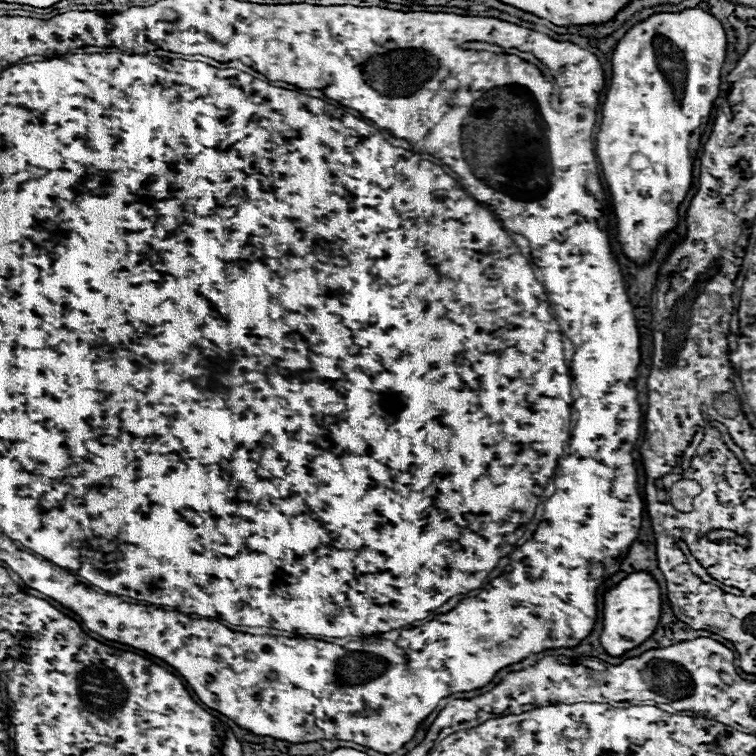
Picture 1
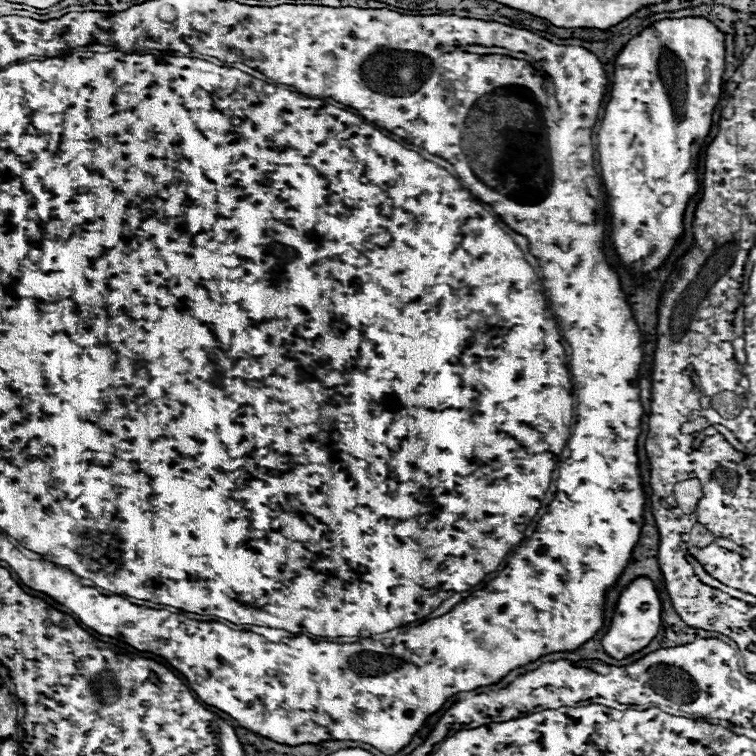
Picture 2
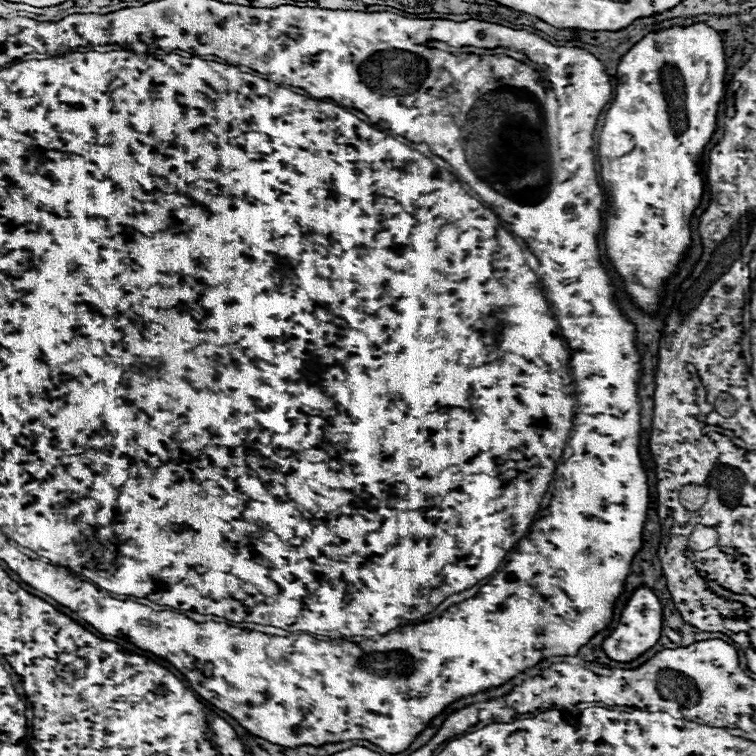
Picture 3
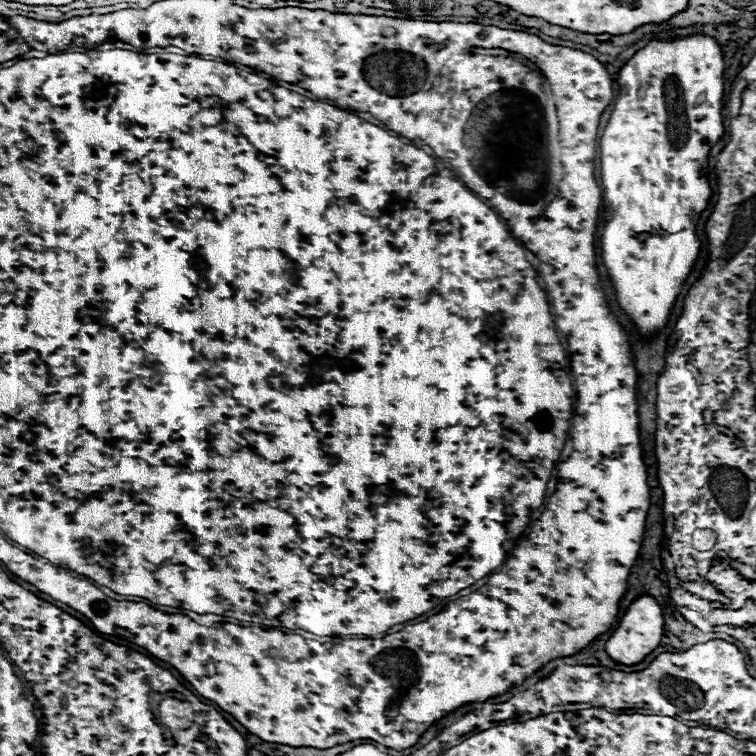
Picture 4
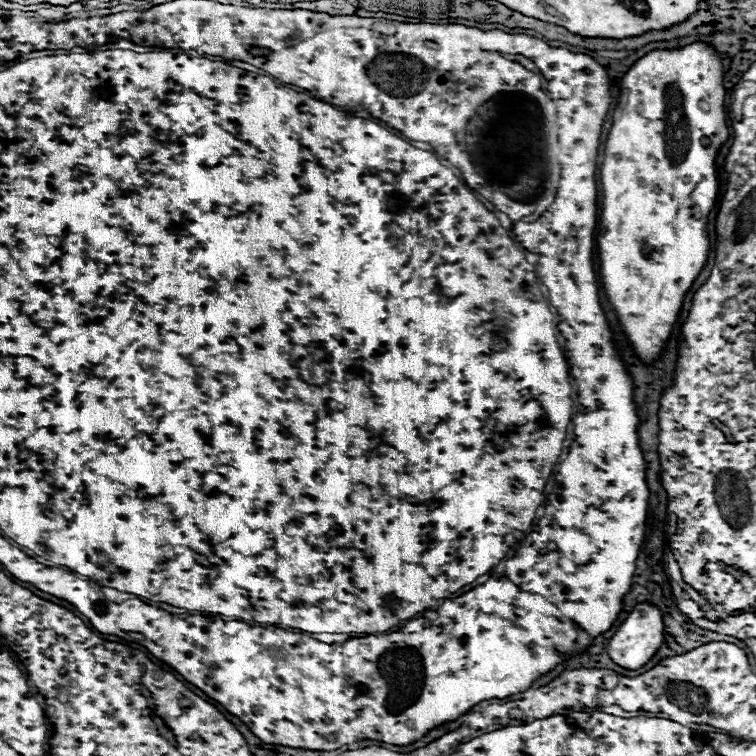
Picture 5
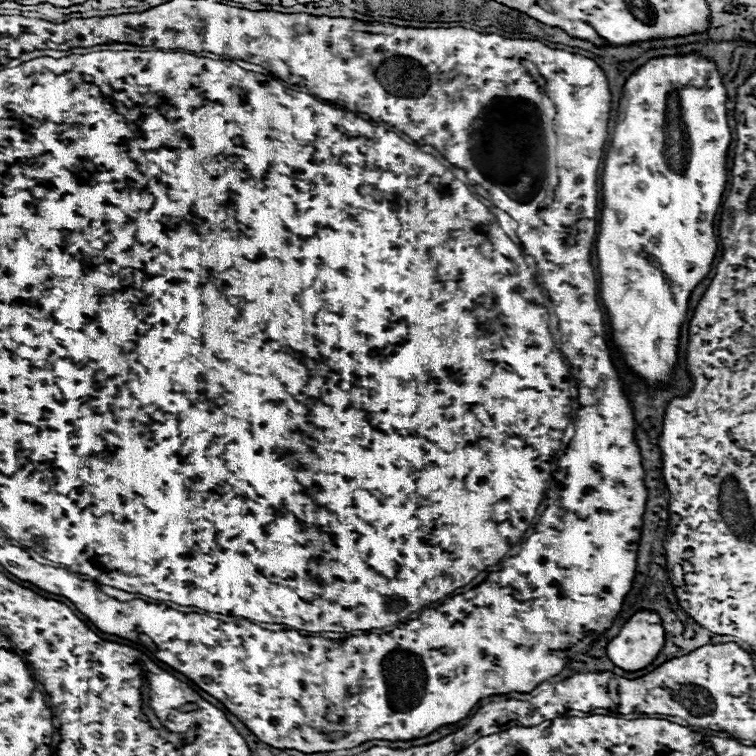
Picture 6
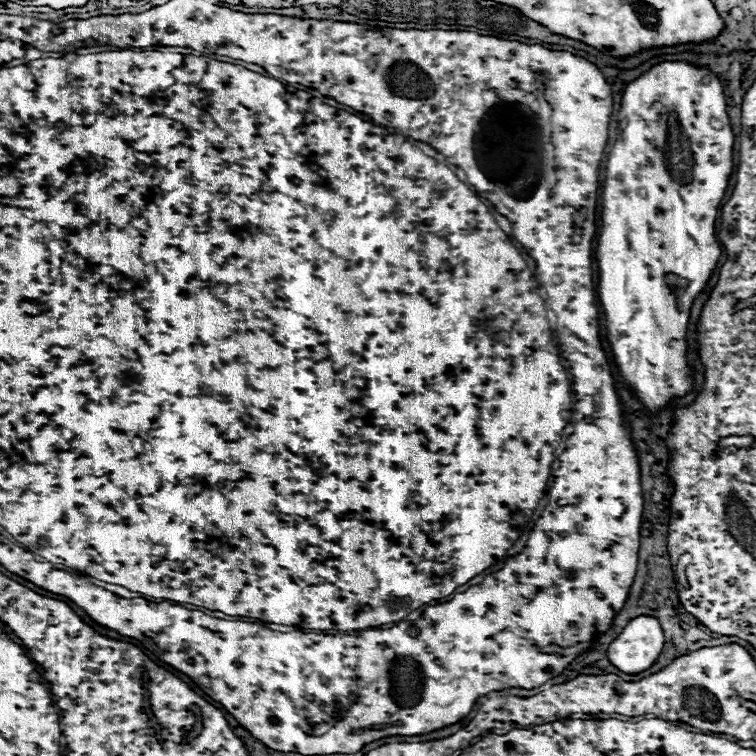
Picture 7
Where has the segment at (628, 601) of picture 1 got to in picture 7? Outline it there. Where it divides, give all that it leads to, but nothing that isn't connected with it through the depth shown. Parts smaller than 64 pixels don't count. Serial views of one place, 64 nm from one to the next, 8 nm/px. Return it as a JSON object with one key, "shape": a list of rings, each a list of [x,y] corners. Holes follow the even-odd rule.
{"shape":[[[638,616],[630,620],[618,638],[608,646],[608,660],[624,674],[640,674],[648,670],[660,656],[664,632],[656,618]]]}

